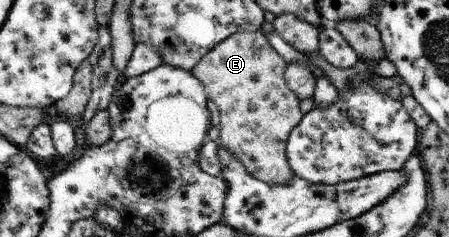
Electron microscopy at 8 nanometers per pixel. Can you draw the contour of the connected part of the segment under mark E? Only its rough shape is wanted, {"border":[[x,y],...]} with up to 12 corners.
{"border":[[239,31],[191,72],[219,109],[217,143],[256,178],[294,176],[303,119],[287,64]]}

